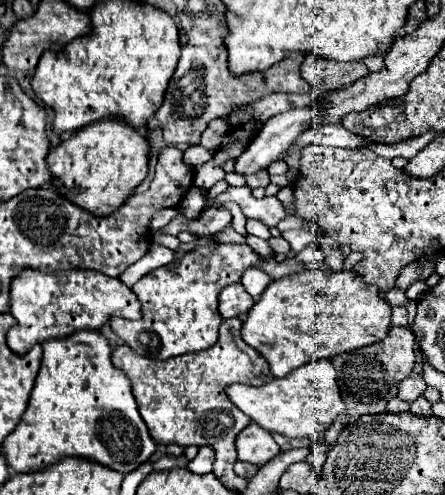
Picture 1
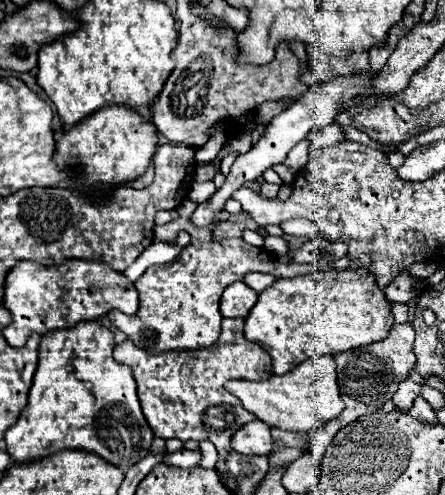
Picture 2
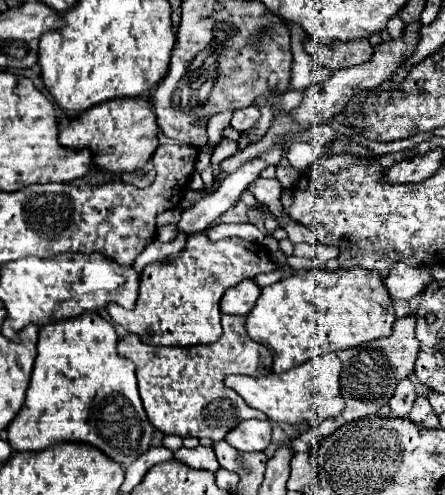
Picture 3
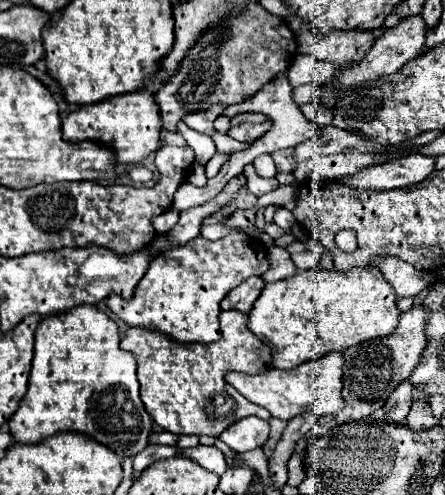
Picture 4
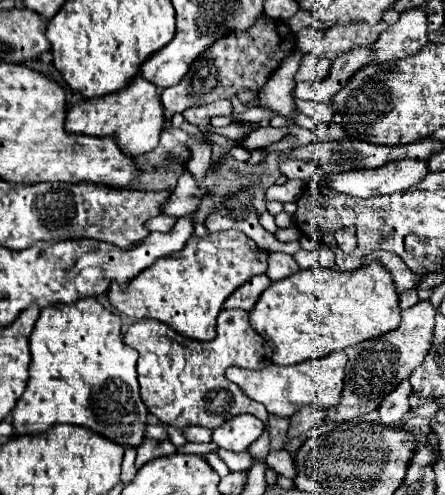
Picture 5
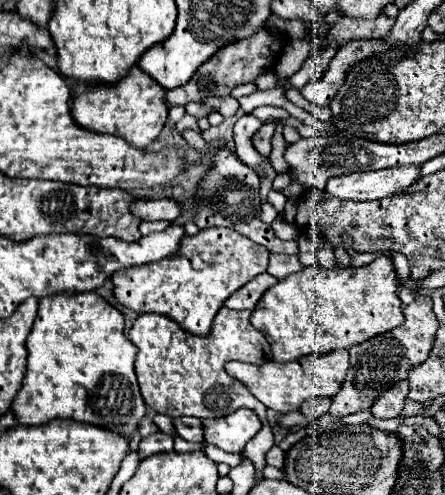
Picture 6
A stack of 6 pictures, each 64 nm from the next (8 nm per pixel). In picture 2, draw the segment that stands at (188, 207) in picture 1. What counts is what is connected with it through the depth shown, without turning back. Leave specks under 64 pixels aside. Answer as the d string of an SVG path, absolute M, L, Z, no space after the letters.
M206 180L206 182L194 182L194 186L192 186L188 198L194 200L196 204L200 204L200 202L204 202L206 198L210 198L214 192L216 192L216 186L214 186L212 180Z

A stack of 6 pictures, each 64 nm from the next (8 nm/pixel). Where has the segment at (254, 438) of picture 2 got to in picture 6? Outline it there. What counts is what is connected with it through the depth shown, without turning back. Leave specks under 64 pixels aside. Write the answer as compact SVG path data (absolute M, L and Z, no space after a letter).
M238 408L236 412L226 416L202 420L202 430L204 442L216 444L226 452L240 454L246 442L252 440L262 430L262 420L256 416L256 412L248 408Z

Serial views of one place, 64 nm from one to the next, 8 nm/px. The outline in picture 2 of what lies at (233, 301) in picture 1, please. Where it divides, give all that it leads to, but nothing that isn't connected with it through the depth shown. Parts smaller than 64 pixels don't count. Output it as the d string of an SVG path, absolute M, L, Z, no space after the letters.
M244 282L230 284L222 294L220 312L222 316L228 316L228 318L236 318L236 316L246 318L252 306L256 304L256 300L258 300L258 294L248 284Z

